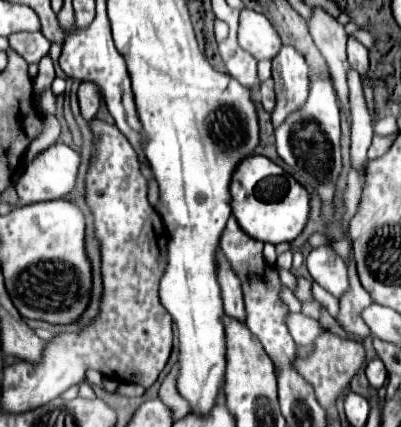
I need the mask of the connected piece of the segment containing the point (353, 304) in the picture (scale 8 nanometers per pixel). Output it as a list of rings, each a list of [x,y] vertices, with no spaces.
[[[349,254],[347,264],[347,274],[349,274],[349,290],[339,298],[339,314],[337,314],[337,322],[343,326],[343,330],[347,334],[355,334],[355,336],[369,336],[369,328],[367,324],[361,320],[361,308],[367,308],[373,300],[371,296],[365,292],[365,288],[361,286],[359,278],[357,278],[357,270],[355,270],[355,260]]]

